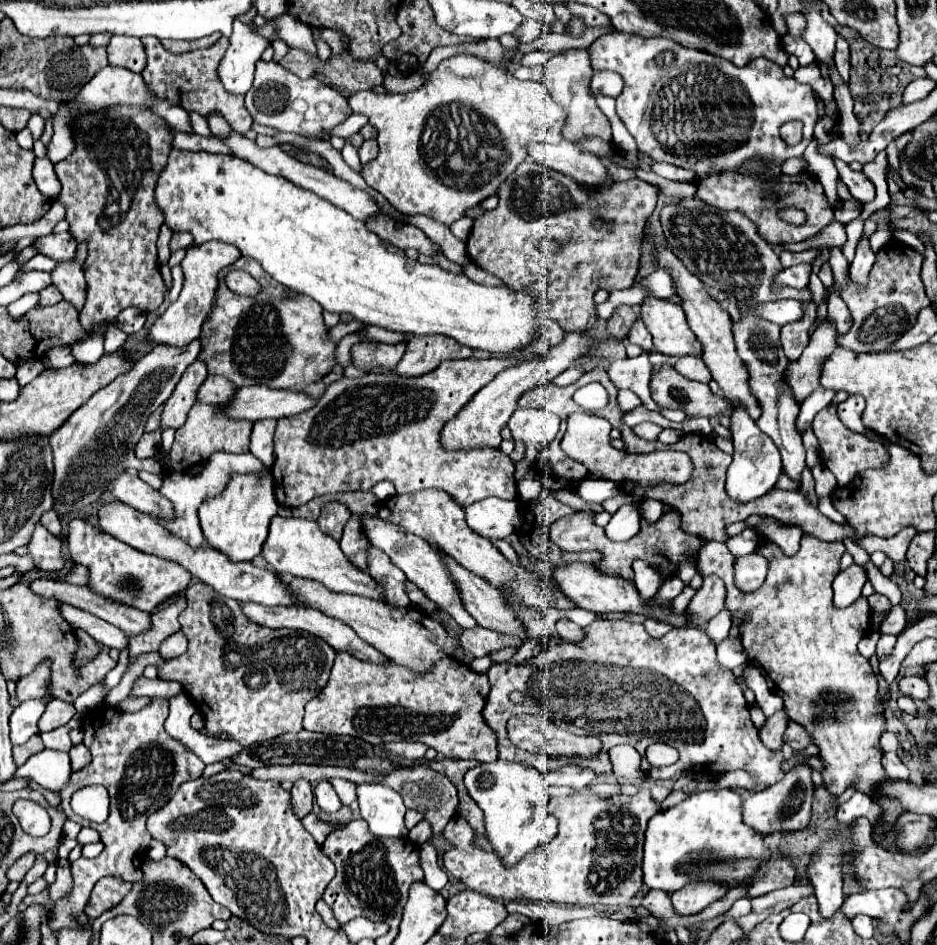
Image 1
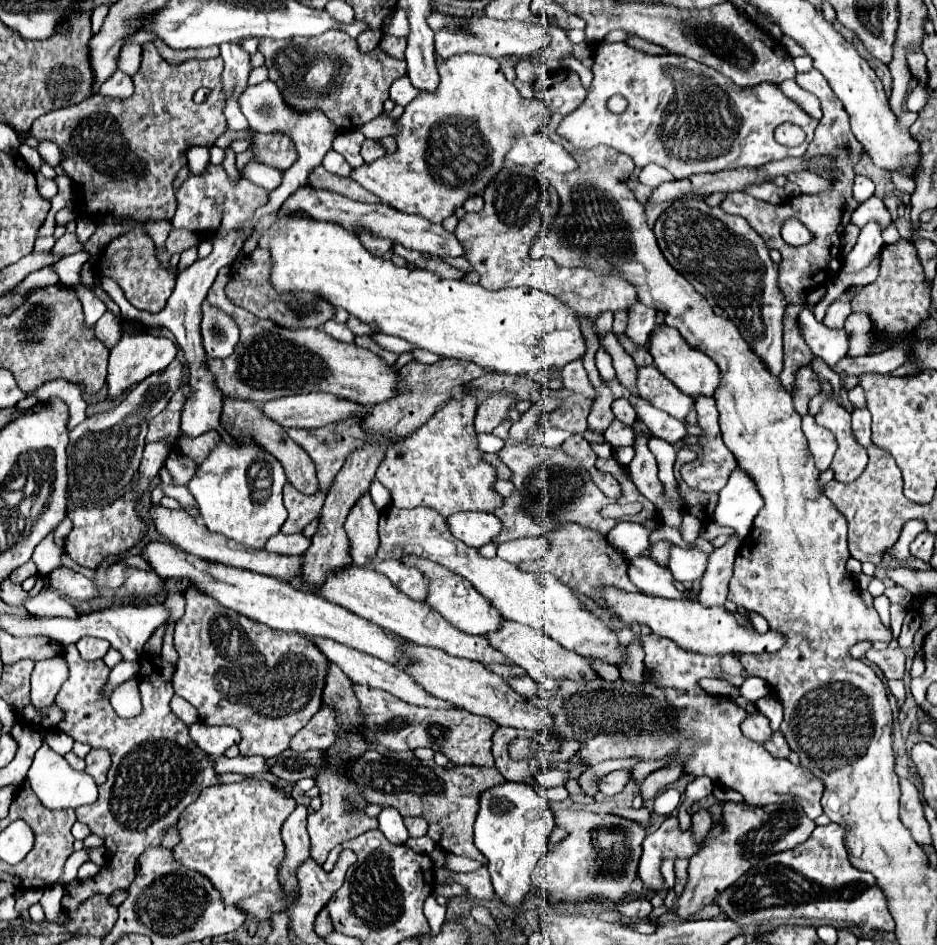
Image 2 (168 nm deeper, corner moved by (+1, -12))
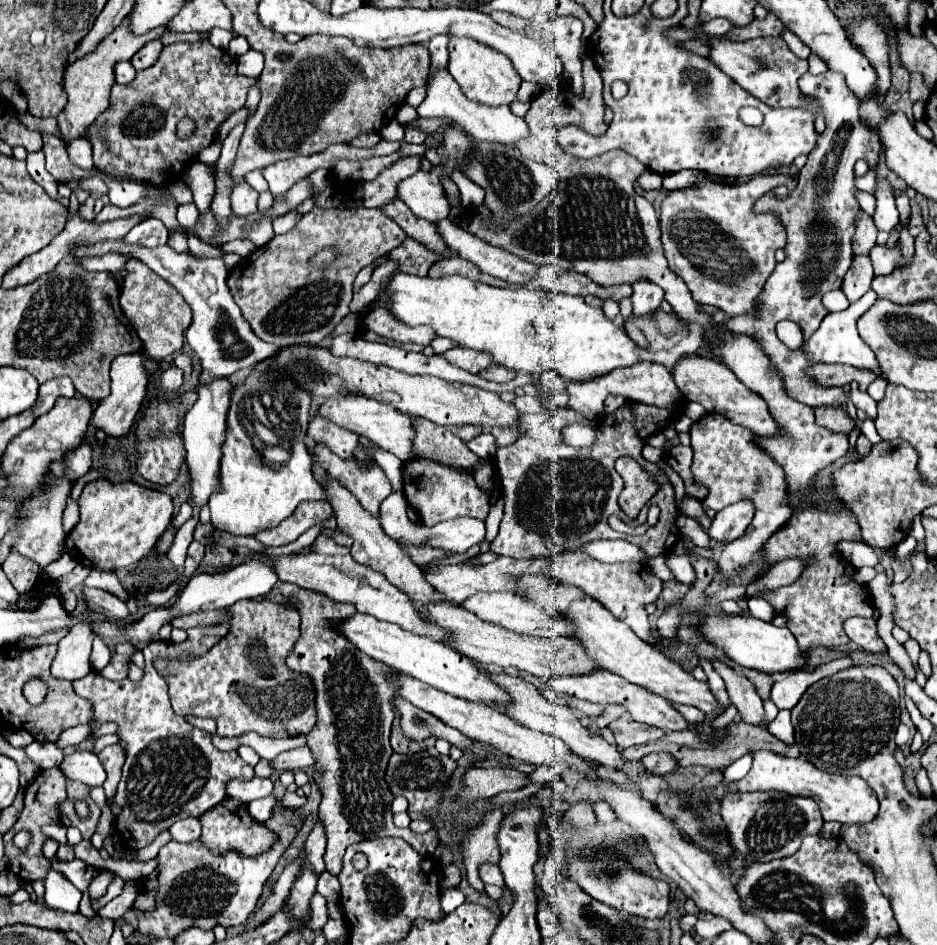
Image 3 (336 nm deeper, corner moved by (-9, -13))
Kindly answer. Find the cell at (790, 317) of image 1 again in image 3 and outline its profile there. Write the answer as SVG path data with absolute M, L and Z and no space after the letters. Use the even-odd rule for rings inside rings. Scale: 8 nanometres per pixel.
M869 290L861 300L853 302L847 310L843 312L831 312L823 318L821 326L813 332L813 336L807 340L805 344L805 352L807 352L807 358L813 360L813 362L839 362L839 364L849 364L853 368L859 368L859 370L869 370L873 374L877 374L877 378L883 378L881 374L881 368L877 364L877 358L873 354L873 350L861 340L855 324L859 320L859 316L863 312L867 312L867 308L871 308L871 304L875 304L877 300L877 294L875 290Z

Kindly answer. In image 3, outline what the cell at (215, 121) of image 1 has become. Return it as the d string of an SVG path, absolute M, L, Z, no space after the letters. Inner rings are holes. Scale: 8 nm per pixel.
M237 182L231 192L231 208L239 216L251 214L257 210L257 198L259 194L247 182Z

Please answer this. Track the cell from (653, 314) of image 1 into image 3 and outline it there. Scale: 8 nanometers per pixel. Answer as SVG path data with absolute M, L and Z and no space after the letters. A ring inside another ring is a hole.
M685 356L675 364L673 378L683 396L691 402L699 402L707 412L719 412L733 424L751 428L757 436L777 436L781 432L779 424L769 412L767 402L759 394L749 390L743 382L739 382L739 378L725 364L701 356Z

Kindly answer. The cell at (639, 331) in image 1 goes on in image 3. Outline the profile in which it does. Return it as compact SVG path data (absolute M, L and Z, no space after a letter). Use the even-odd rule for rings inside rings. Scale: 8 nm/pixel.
M637 280L633 282L633 314L635 316L651 316L663 300L663 290L657 284L651 284L649 280Z

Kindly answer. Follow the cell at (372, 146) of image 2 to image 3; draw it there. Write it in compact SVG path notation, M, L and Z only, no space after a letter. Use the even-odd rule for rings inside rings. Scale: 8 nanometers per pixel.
M361 134L361 136L357 136L355 140L351 140L347 144L355 146L355 148L373 148L379 140L381 140L379 134Z

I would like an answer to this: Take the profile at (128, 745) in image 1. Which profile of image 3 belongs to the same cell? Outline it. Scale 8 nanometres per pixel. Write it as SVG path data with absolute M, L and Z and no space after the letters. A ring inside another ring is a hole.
M229 624L195 626L187 630L187 640L181 644L171 640L155 640L147 644L143 678L139 682L131 682L129 678L111 682L99 672L91 672L85 678L75 680L75 692L95 704L95 720L91 722L93 730L103 722L117 722L117 736L127 742L127 764L123 766L123 776L113 804L123 808L115 822L117 832L123 842L129 842L135 848L149 846L157 834L167 830L173 822L187 816L199 816L219 804L225 798L225 786L229 780L253 778L253 766L245 764L237 750L217 750L211 744L211 734L191 726L185 718L175 716L167 694L167 680L163 680L153 668L155 658L183 658L187 654L207 652L229 630Z

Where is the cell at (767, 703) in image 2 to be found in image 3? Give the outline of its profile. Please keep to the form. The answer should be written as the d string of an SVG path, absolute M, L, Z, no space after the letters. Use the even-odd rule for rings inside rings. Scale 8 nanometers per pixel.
M779 710L777 718L769 724L769 732L779 738L781 742L785 744L793 744L793 724L791 724L791 718L789 718L789 710Z

